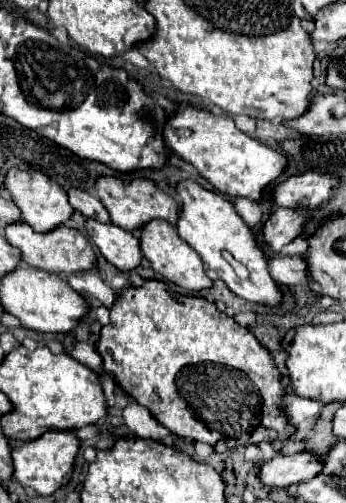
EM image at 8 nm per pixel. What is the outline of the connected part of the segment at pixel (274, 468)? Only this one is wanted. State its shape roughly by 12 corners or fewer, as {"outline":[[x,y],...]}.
{"outline":[[313,451],[277,455],[261,481],[291,487],[319,475]]}

